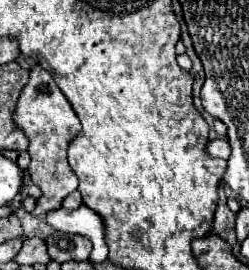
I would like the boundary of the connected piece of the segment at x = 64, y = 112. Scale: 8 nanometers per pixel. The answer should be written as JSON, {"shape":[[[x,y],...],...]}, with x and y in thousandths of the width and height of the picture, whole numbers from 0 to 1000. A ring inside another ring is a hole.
{"shape":[[[161,241],[120,256],[120,300],[80,344],[72,396],[64,396],[64,463],[120,515],[112,567],[129,596],[112,626],[120,626],[137,678],[169,700],[169,737],[145,752],[145,774],[129,781],[129,796],[145,804],[185,796],[217,774],[241,774],[249,737],[281,722],[289,707],[305,707],[313,693],[313,663],[265,596],[265,552],[273,552],[273,522],[305,507],[321,485],[321,441],[305,433],[281,374],[217,307],[209,278]]]}

